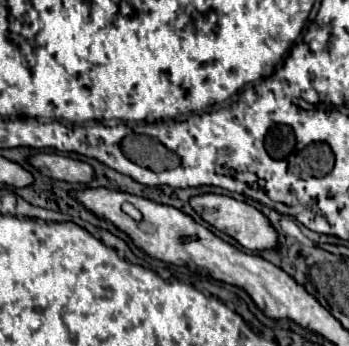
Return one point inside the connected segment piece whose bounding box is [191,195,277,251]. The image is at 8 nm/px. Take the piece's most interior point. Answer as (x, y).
(248, 226)

